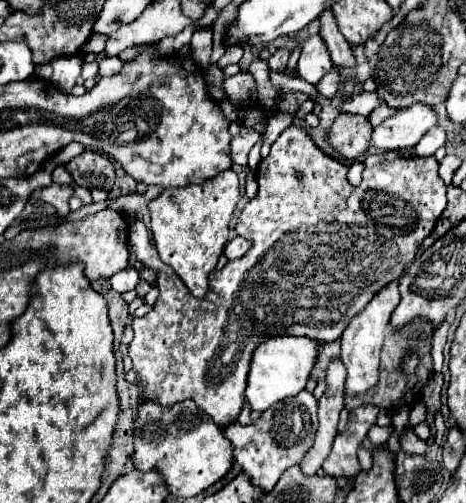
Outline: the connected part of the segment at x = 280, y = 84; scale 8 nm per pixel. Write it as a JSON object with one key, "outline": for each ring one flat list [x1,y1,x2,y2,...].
{"outline":[[270,71,269,77,273,86,281,93,303,92,309,98,316,101,318,94,317,88,300,78,292,78,284,73]]}

